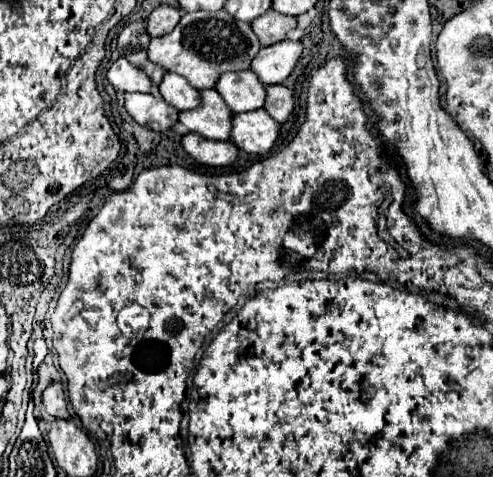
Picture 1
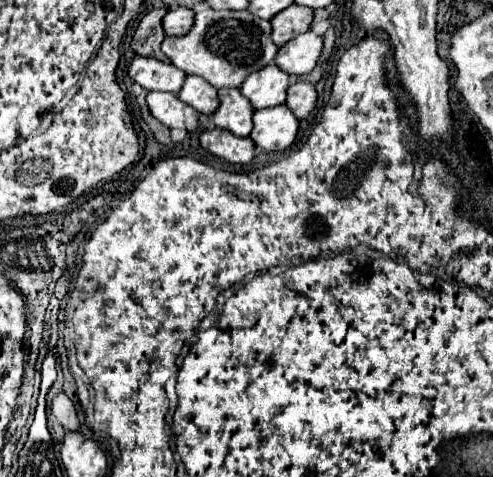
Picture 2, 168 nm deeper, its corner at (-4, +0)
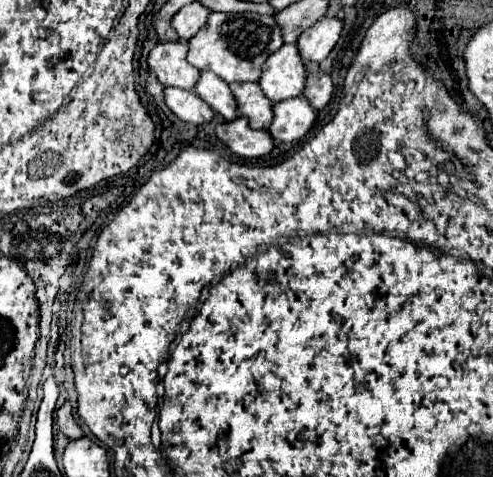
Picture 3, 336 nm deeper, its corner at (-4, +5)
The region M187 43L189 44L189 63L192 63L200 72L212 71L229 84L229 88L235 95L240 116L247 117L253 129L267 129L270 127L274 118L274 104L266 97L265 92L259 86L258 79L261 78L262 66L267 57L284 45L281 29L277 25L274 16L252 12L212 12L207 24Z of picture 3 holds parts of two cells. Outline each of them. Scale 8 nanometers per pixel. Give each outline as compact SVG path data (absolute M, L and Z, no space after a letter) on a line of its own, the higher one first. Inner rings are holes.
M212 12L207 24L187 43L189 63L200 72L212 71L227 84L258 82L267 57L284 45L274 16L252 12Z
M258 82L229 84L235 95L240 116L247 117L253 129L267 129L274 118L272 101L266 97Z

